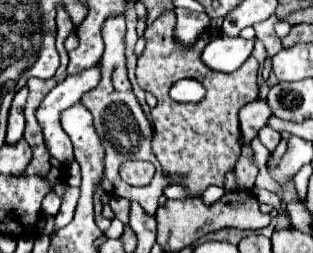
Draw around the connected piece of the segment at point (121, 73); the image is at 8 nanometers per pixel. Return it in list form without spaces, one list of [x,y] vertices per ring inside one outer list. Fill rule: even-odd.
[[[108,18],[104,22],[104,26],[102,26],[102,38],[104,38],[106,50],[104,50],[104,56],[102,56],[102,62],[100,62],[102,64],[100,66],[102,80],[100,80],[100,84],[94,90],[90,90],[90,92],[84,94],[82,104],[92,112],[92,116],[94,116],[94,128],[96,128],[96,134],[100,138],[100,144],[104,148],[102,186],[104,186],[106,194],[128,198],[128,200],[136,200],[146,210],[146,214],[154,216],[156,202],[158,202],[162,190],[170,184],[170,178],[166,176],[166,172],[162,170],[158,158],[154,156],[154,152],[150,148],[152,128],[150,128],[150,122],[144,116],[142,108],[140,108],[140,104],[138,104],[138,100],[136,100],[136,96],[132,92],[132,84],[130,84],[126,68],[124,68],[126,66],[124,36],[126,36],[126,22],[124,22],[124,18]],[[126,160],[150,160],[156,166],[154,180],[148,186],[140,186],[140,188],[138,186],[130,186],[124,180],[120,180],[118,168]]]

